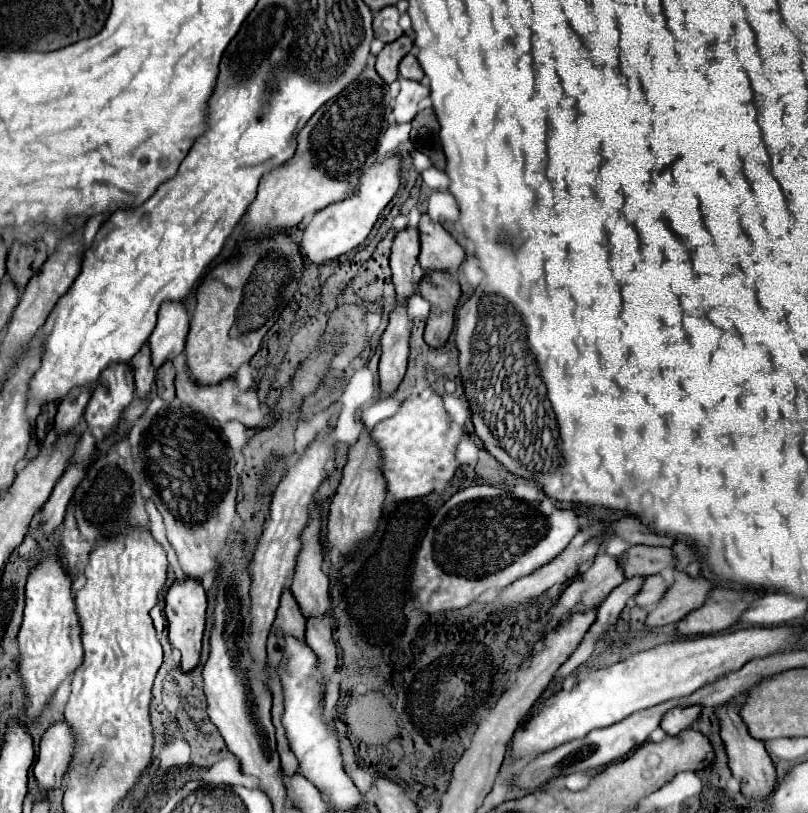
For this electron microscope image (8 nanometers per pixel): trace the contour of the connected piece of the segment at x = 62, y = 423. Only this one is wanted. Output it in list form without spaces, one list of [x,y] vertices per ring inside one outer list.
[[[83,386],[83,388],[73,388],[59,404],[57,416],[55,416],[55,430],[57,434],[65,434],[65,432],[75,432],[77,426],[81,424],[85,406],[91,398],[91,386]]]

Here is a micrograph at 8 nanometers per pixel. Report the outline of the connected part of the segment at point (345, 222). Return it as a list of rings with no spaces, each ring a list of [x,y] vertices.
[[[391,154],[377,164],[373,164],[369,170],[363,172],[359,178],[359,188],[357,192],[351,194],[351,198],[329,204],[327,208],[315,212],[313,220],[307,224],[303,232],[303,242],[301,242],[301,252],[307,262],[321,264],[325,260],[337,258],[341,254],[347,254],[349,250],[357,248],[373,230],[381,210],[391,202],[395,192],[401,186],[401,156]]]

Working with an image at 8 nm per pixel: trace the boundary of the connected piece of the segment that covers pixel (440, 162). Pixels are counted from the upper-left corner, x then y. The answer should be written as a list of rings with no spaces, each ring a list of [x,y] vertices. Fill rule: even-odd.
[[[433,108],[421,110],[411,124],[413,124],[411,140],[417,146],[417,150],[427,154],[435,164],[435,168],[445,170],[445,154],[439,142],[439,122]]]

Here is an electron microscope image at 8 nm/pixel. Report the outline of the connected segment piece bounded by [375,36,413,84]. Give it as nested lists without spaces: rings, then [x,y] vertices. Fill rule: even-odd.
[[[401,36],[401,38],[397,38],[395,42],[385,44],[385,48],[381,50],[381,54],[377,56],[375,68],[377,68],[379,76],[381,76],[387,84],[391,84],[393,80],[397,80],[397,76],[399,76],[397,66],[399,66],[399,62],[403,60],[403,56],[405,56],[407,52],[411,52],[411,48],[413,48],[413,40],[411,40],[409,36]]]

